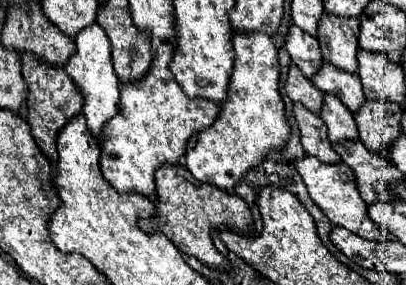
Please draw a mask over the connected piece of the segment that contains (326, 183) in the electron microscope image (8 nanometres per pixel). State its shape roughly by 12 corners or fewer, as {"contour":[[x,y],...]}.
{"contour":[[296,163],[310,199],[338,227],[380,239],[348,165]]}

